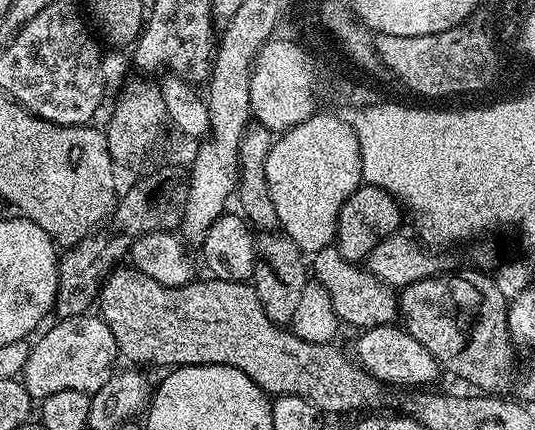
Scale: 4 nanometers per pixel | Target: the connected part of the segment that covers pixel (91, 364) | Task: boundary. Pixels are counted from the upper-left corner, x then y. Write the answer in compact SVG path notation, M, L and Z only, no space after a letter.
M99 315L65 317L55 323L57 325L53 329L45 328L31 342L29 357L22 372L27 396L43 399L46 395L54 395L54 391L67 389L89 395L96 393L111 379L117 368L118 354L110 327Z

